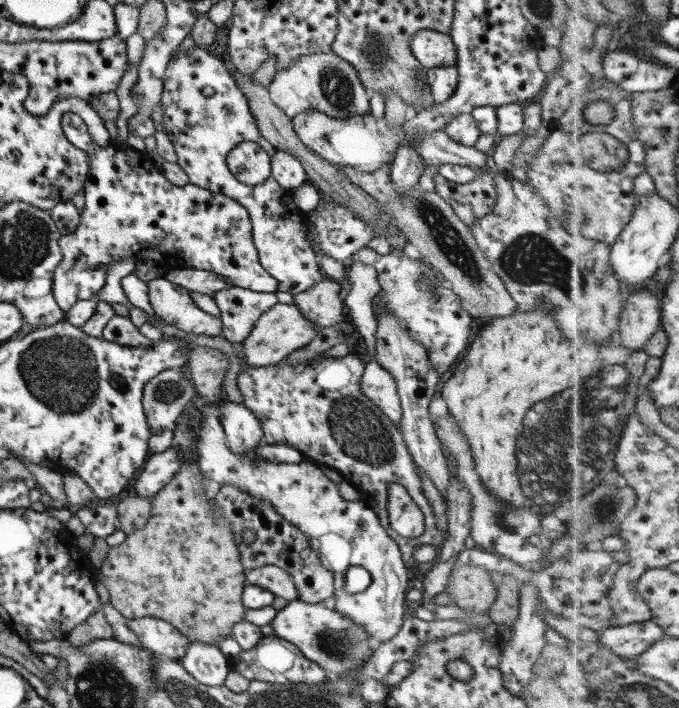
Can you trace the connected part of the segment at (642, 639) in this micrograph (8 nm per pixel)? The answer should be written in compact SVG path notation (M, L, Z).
M654 621L634 623L621 627L611 627L601 632L600 641L619 656L633 659L655 642L659 642L663 636L662 628Z

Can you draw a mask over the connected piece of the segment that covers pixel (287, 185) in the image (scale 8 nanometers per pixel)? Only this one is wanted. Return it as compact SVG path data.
M276 151L270 157L270 178L281 188L289 190L301 186L307 179L299 161L282 151Z

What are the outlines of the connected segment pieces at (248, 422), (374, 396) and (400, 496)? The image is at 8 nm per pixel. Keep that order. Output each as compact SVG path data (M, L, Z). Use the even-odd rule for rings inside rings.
M222 400L219 422L228 450L234 455L244 454L246 449L262 443L261 423L242 404Z
M364 360L360 376L361 392L387 416L397 423L401 416L396 384L391 375L374 360Z
M389 483L386 488L386 511L388 523L399 536L413 539L424 529L424 519L420 515L405 488L397 483Z

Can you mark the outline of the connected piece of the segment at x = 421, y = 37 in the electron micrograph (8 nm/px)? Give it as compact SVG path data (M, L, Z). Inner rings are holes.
M423 28L410 38L410 51L425 70L435 67L453 67L456 48L448 34Z

